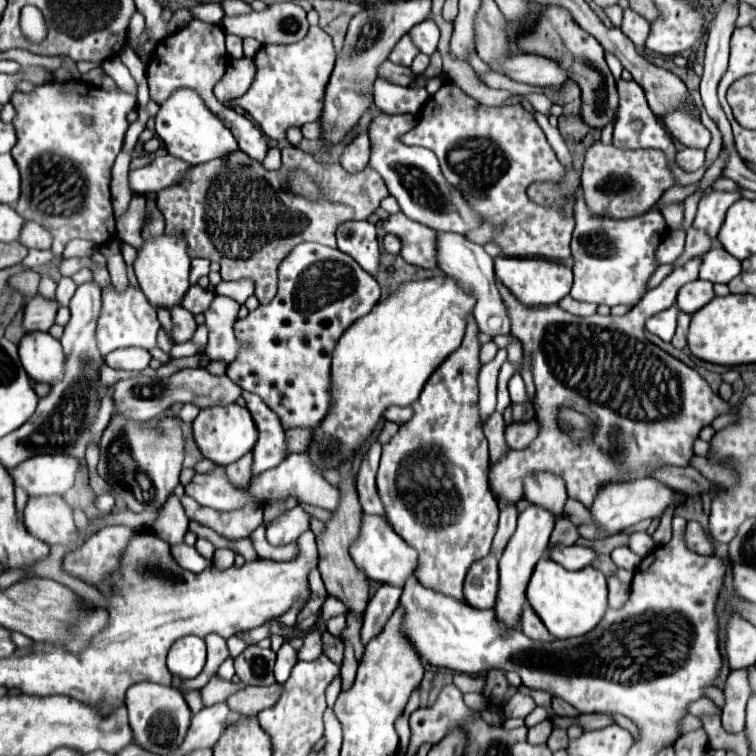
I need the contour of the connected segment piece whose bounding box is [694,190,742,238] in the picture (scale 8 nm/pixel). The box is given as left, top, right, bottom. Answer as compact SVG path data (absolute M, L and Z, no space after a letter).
M734 190L734 192L710 192L710 194L702 196L702 200L698 204L696 218L694 218L694 226L704 228L712 238L716 238L716 234L718 234L722 222L724 222L726 210L740 198L742 198L740 190Z

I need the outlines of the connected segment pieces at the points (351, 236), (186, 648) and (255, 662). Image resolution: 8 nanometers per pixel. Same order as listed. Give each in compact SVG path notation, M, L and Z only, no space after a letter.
M368 220L362 222L342 222L336 230L338 248L350 254L368 274L378 270L378 232Z
M184 636L178 638L168 650L168 670L186 680L196 678L206 664L206 644L204 638Z
M258 644L248 646L238 658L234 658L234 668L238 678L248 686L268 686L274 684L274 660L276 654L268 648L260 648Z

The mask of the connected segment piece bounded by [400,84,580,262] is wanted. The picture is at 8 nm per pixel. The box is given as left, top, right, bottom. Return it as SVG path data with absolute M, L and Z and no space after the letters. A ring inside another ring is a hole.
M444 84L432 96L432 112L424 112L416 128L406 132L400 142L432 150L438 156L444 178L460 188L470 206L484 218L484 224L468 234L472 242L498 242L504 256L546 258L556 262L570 260L574 214L570 204L566 210L564 206L568 200L574 200L574 188L580 182L580 174L574 168L566 170L566 182L562 182L562 164L556 160L554 150L546 142L538 122L534 122L534 116L520 104L484 106L456 84ZM502 222L506 226L504 230L498 230Z

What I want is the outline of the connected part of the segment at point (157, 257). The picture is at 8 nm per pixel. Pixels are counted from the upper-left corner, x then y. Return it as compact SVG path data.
M158 236L154 240L146 240L138 258L134 262L134 272L142 292L154 308L172 310L182 304L186 290L190 288L190 256L186 254L186 242L180 236Z

